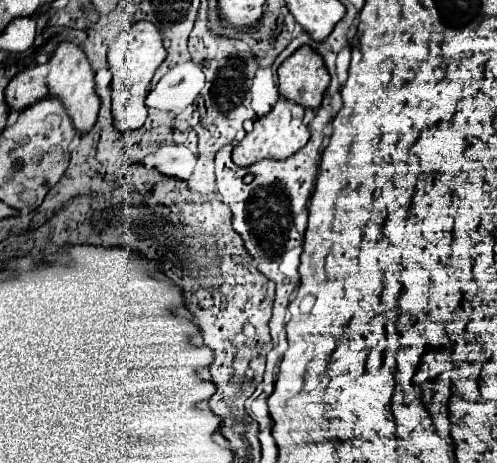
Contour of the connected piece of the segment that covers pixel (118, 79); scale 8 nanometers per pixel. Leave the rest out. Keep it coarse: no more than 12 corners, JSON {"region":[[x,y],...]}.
{"region":[[139,21],[109,45],[113,117],[143,127],[165,61],[161,31]]}

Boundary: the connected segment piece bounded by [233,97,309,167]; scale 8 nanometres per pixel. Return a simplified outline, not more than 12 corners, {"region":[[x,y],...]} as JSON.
{"region":[[279,99],[233,149],[233,163],[287,159],[309,141],[303,107]]}

